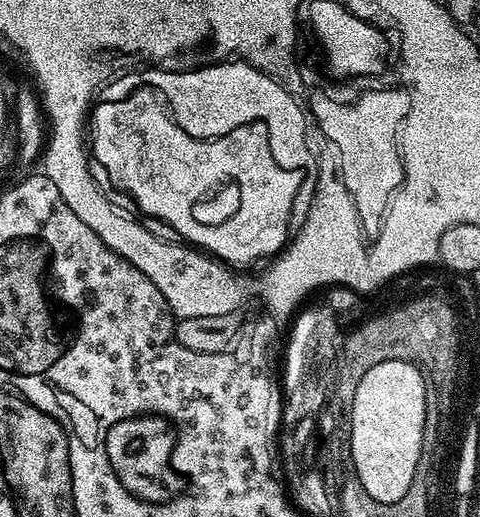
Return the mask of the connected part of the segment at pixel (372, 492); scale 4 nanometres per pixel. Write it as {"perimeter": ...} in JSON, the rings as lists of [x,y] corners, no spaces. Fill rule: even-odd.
{"perimeter":[[[400,359],[386,360],[364,372],[356,388],[353,401],[348,406],[352,410],[352,440],[348,447],[354,461],[356,476],[368,496],[372,499],[395,499],[406,490],[410,480],[414,459],[418,453],[419,430],[422,423],[422,384],[408,362]]]}

